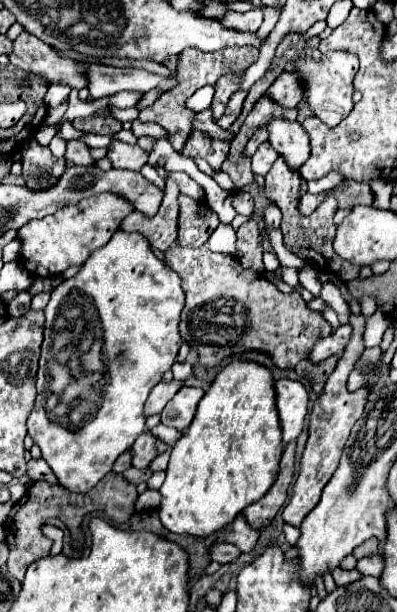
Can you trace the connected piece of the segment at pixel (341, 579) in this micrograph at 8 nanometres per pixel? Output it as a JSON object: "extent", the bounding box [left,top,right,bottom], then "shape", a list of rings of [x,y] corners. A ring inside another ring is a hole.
{"extent":[333,569,361,585],"shape":[[[335,569],[333,571],[333,579],[335,579],[335,585],[349,585],[353,581],[359,581],[361,579],[361,573],[357,569],[353,571],[343,571],[343,569]]]}

